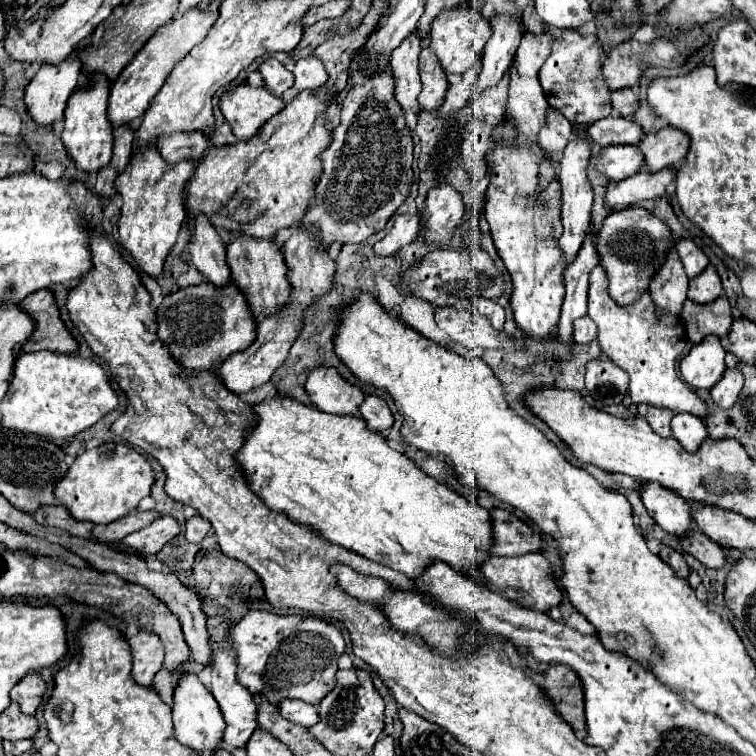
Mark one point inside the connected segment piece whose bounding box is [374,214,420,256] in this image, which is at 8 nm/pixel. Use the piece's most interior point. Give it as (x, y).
(406, 226)

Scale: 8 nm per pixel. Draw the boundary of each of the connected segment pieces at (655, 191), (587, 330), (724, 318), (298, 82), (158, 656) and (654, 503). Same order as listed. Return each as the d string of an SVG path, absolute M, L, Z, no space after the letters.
M664 168L660 172L648 172L642 170L636 176L630 176L620 182L610 182L606 192L606 202L610 206L630 206L638 200L646 198L660 198L664 194L664 188L676 178L676 168Z
M588 316L574 322L574 340L576 342L588 342L594 338L596 338L596 324Z
M718 296L710 304L696 304L686 300L682 308L682 320L692 344L698 344L708 334L724 338L732 326L732 306L726 296Z
M314 54L296 62L294 88L298 92L308 90L308 88L320 88L326 84L326 80L328 80L328 72L326 72L324 64Z
M140 630L136 636L130 638L134 666L132 676L142 686L152 686L152 680L156 672L162 668L164 660L164 646L160 644L160 638L156 638L154 632Z
M644 482L640 486L636 486L636 490L640 492L640 498L648 510L648 514L660 524L662 530L666 530L668 534L674 536L682 536L690 524L692 524L692 516L690 516L690 504L676 496L674 492L668 492L666 488L660 488L660 484L652 484L652 482Z

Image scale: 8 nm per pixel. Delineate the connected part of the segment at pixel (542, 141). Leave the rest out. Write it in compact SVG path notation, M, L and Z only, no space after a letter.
M548 106L546 122L538 132L538 144L546 152L560 156L570 138L572 138L572 124L568 122L568 118L562 116L562 112L558 112L556 108Z

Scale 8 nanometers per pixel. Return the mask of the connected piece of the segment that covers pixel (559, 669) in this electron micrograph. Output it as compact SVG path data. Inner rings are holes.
M550 664L546 692L556 704L556 710L564 720L572 724L576 734L582 738L586 734L586 716L584 716L584 688L582 680L570 666Z

